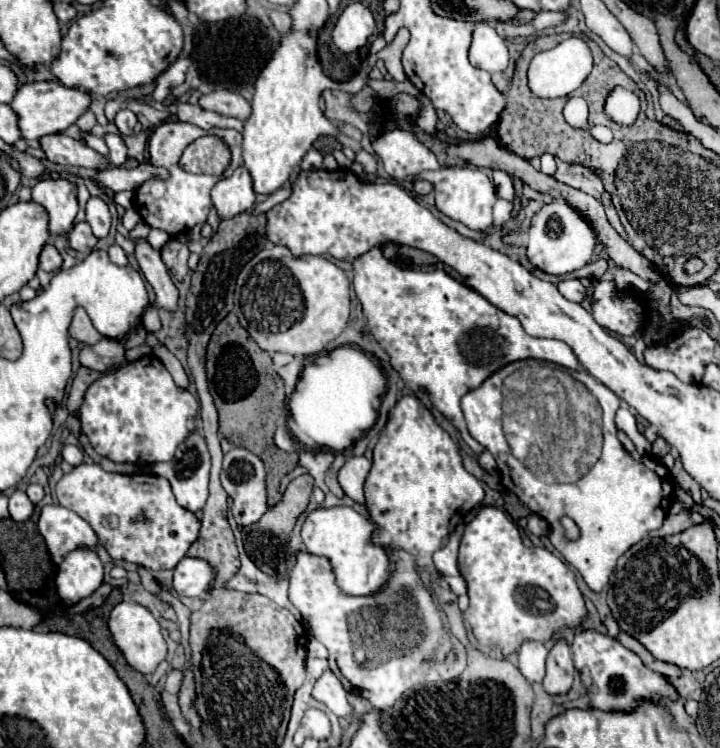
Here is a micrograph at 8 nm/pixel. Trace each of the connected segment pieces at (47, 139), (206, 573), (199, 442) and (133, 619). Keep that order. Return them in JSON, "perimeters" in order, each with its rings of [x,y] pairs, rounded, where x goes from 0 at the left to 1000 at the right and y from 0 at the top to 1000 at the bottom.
{"perimeters":[[[[92,179],[58,182],[56,195],[64,203],[64,211],[69,217],[78,217],[86,222],[117,222],[117,225],[139,227],[147,219],[144,209],[139,209],[133,201],[122,198],[111,187],[103,187]]],[[[253,746],[242,759],[239,783],[250,797],[286,797],[300,775],[300,759],[281,746]]],[[[267,575],[261,580],[261,586],[247,596],[242,615],[236,618],[225,618],[225,620],[211,620],[211,631],[219,636],[228,636],[242,655],[242,663],[247,668],[250,676],[275,684],[278,679],[283,679],[286,666],[289,666],[289,634],[292,634],[292,604],[289,604],[289,594],[283,588],[281,580],[275,580],[275,575]]],[[[181,802],[161,807],[153,818],[150,837],[158,850],[161,864],[167,866],[167,872],[172,874],[172,880],[178,882],[178,888],[186,896],[192,896],[197,901],[208,901],[231,880],[231,858],[228,858],[228,850],[222,842],[222,832],[211,824],[211,818],[203,810],[197,810],[192,805],[181,805]]]]}

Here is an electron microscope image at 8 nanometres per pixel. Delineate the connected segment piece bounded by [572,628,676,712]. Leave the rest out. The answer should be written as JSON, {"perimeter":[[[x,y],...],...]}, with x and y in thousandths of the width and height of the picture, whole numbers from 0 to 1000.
{"perimeter":[[[808,842],[800,845],[794,856],[794,872],[797,872],[797,890],[808,904],[808,912],[814,914],[819,925],[819,944],[831,949],[878,949],[889,933],[903,933],[917,939],[925,933],[939,933],[936,917],[931,917],[919,904],[900,896],[892,882],[864,864],[856,853],[847,853],[844,848],[833,848],[831,842]]]}

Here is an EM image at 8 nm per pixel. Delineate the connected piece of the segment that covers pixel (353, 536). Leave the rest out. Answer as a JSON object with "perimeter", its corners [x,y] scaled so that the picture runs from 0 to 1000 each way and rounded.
{"perimeter":[[[439,679],[422,695],[419,725],[428,738],[458,746],[467,765],[467,781],[481,794],[517,794],[517,789],[525,789],[539,770],[539,738],[531,730],[519,730],[514,725],[517,709],[517,698],[492,679]]]}

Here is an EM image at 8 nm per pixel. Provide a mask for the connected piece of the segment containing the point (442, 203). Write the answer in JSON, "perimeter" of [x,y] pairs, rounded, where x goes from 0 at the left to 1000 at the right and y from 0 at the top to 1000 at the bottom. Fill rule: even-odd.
{"perimeter":[[[619,223],[606,230],[583,233],[583,235],[603,246],[606,278],[614,286],[647,299],[656,307],[675,307],[683,299],[683,278],[689,273],[689,254],[686,254],[683,241],[664,225]]]}

